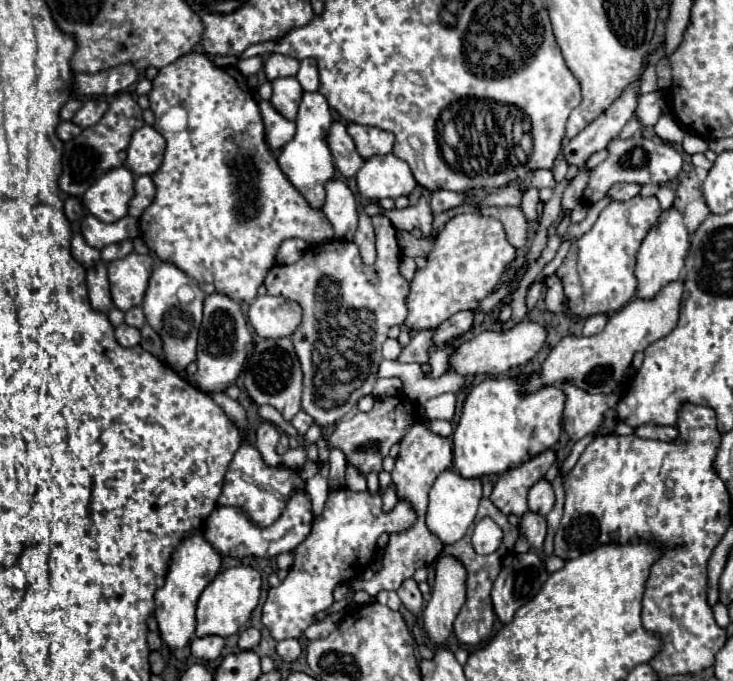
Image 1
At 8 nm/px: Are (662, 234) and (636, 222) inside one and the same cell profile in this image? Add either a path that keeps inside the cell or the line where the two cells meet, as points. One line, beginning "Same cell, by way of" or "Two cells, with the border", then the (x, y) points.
Two cells, with the border (636, 296), (636, 256), (639, 252), (640, 246), (642, 245), (642, 242), (645, 240), (645, 237), (649, 234), (649, 231), (658, 223), (662, 210)

